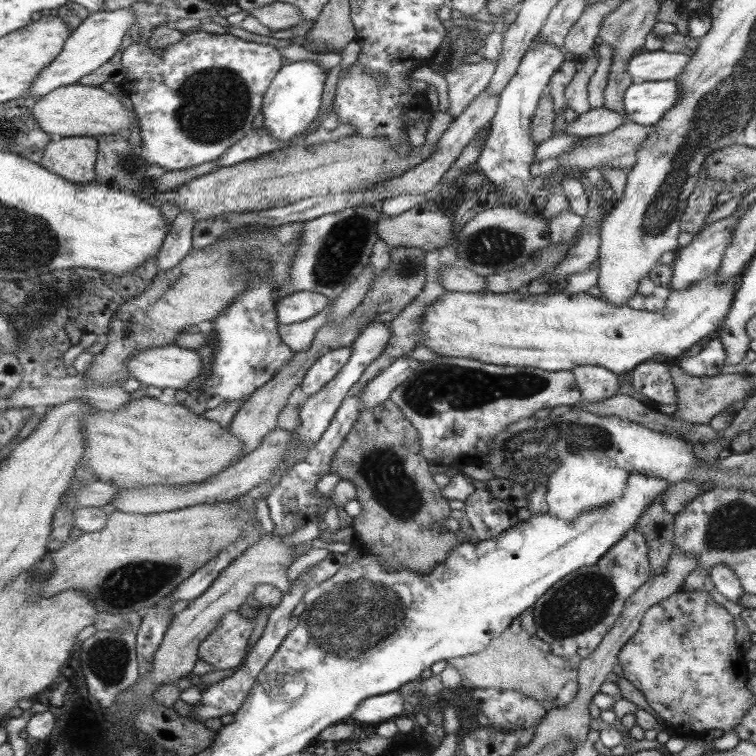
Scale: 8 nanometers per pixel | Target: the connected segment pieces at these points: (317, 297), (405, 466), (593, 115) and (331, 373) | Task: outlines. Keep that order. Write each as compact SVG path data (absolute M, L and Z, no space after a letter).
M306 291L292 292L274 302L276 321L280 323L282 319L283 326L287 326L312 319L326 308L326 304L329 304L329 297L326 295Z
M390 399L378 406L362 409L352 431L332 457L331 473L357 486L356 498L362 511L354 518L352 527L360 544L366 548L364 554L376 555L380 563L386 563L387 569L402 567L402 570L408 569L418 574L430 573L460 543L456 534L450 534L444 526L450 516L448 499L442 496L440 487L432 480L430 466L424 462L424 457L418 429Z
M606 107L591 108L590 111L579 114L573 122L566 123L562 135L578 136L589 139L593 136L608 134L628 121L627 114L618 114Z
M341 347L321 356L306 371L306 375L304 375L304 379L299 386L302 392L309 397L322 390L322 387L341 371L352 352L353 350L350 347Z

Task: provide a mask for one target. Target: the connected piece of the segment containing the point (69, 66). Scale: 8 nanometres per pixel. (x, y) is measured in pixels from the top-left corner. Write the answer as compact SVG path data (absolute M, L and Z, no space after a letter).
M130 8L114 11L92 12L78 28L74 29L74 34L66 40L62 47L62 52L34 79L34 83L28 87L27 94L30 96L46 96L49 92L57 90L58 87L65 87L78 83L78 80L86 74L98 70L104 63L108 63L114 56L118 56L124 47L124 40L130 27L134 26L134 21L138 19Z

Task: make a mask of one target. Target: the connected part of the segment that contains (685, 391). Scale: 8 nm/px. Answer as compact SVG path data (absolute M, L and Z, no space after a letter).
M668 360L666 363L669 365L672 380L676 386L676 394L678 394L677 410L672 417L692 425L708 425L713 416L722 413L730 404L738 400L747 400L750 396L746 394L750 394L755 388L753 376L748 373L744 374L730 369L712 377L690 376L676 362Z

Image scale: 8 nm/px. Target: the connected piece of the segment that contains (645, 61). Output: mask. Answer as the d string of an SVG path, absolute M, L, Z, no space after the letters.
M663 50L634 54L628 63L628 74L634 81L674 81L690 59L686 54Z

